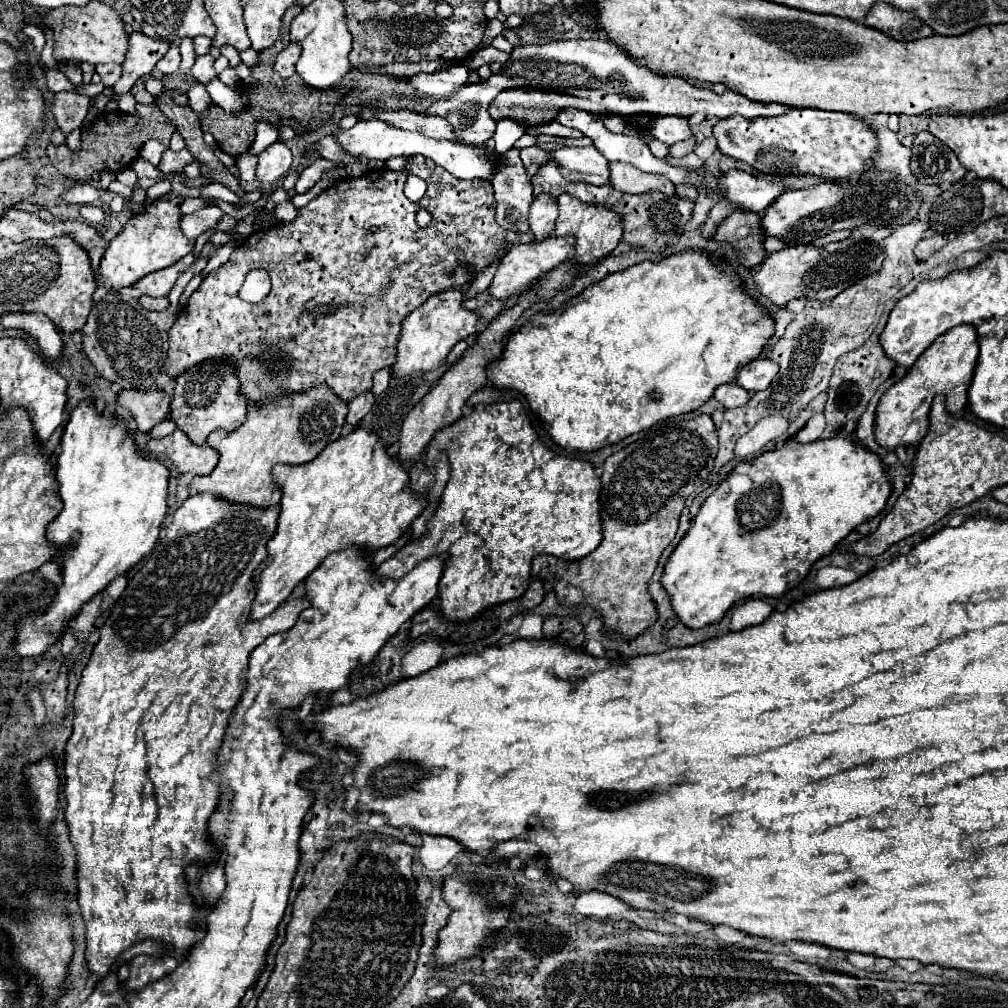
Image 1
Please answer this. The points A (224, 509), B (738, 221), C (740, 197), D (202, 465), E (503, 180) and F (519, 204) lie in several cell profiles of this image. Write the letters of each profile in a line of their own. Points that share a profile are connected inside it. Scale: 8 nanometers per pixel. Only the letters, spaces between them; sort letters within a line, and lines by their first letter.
A
B
C
D
E F

